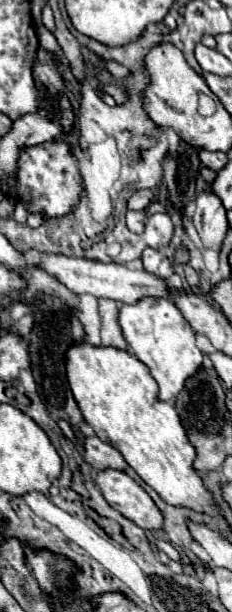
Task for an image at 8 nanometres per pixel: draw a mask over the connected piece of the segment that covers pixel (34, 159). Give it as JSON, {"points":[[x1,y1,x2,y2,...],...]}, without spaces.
{"points":[[53,140,47,144,39,144,35,148,27,148,23,156,19,156,19,198,31,200,31,212,43,210,47,218,51,216,63,216,75,208,81,192,81,172,79,162,73,156,71,148,61,142]]}

